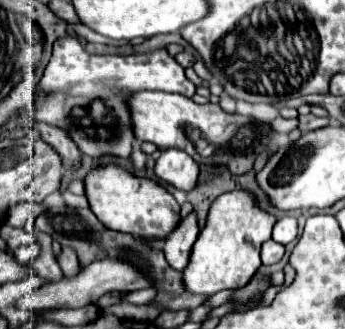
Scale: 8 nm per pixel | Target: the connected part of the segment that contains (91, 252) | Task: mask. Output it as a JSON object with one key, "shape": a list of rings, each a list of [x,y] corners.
{"shape":[[[52,207],[52,209],[48,209],[48,213],[36,217],[34,225],[40,231],[48,233],[52,239],[56,239],[62,247],[74,249],[76,255],[78,255],[80,267],[86,267],[94,259],[104,259],[104,257],[120,259],[120,261],[126,261],[132,267],[136,267],[144,277],[148,277],[148,281],[152,281],[152,287],[158,291],[152,305],[156,305],[162,311],[194,309],[208,299],[208,297],[198,297],[198,295],[184,295],[184,287],[180,287],[180,273],[168,265],[162,249],[154,247],[148,241],[136,239],[134,235],[124,235],[124,233],[106,229],[90,209],[70,209],[70,207],[58,209],[58,207]]]}

